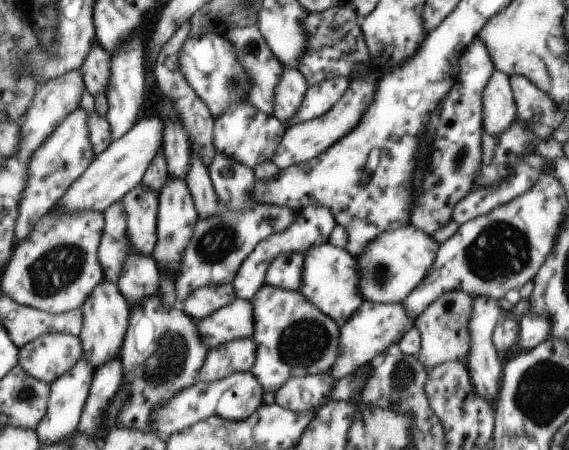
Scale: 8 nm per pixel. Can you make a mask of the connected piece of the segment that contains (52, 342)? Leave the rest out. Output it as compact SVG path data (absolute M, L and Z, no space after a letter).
M51 332L19 349L18 365L32 378L51 385L80 362L81 354L84 348L79 337Z

